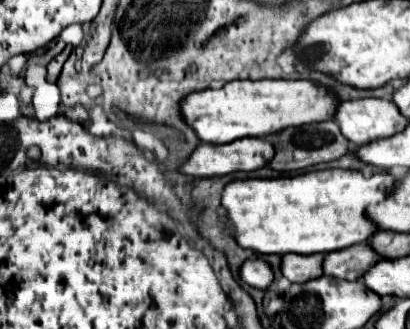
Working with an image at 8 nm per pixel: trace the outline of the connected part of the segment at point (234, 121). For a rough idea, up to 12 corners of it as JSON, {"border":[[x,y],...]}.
{"border":[[230,81],[180,101],[204,143],[332,119],[312,81]]}

